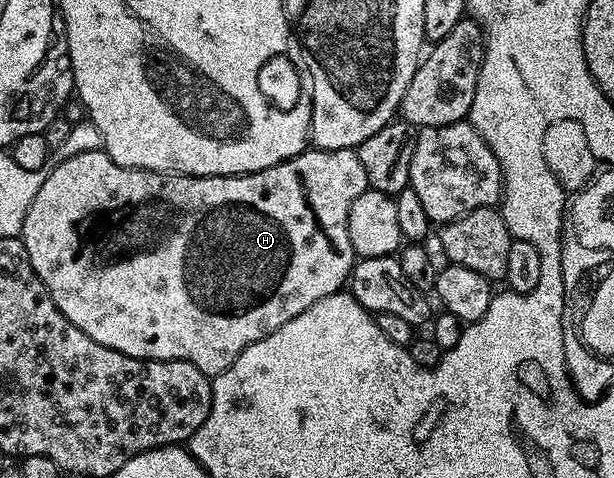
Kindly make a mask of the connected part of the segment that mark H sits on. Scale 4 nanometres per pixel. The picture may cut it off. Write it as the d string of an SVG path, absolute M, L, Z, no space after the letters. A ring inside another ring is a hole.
M306 149L302 154L288 159L285 163L279 163L270 169L262 169L249 175L173 175L159 171L143 171L140 167L123 167L118 165L109 157L105 150L78 153L69 159L59 160L55 165L57 166L56 168L53 166L48 171L46 181L42 181L42 189L38 189L34 201L30 201L30 209L26 209L26 221L22 225L19 238L24 240L26 253L30 257L30 265L34 265L34 273L38 273L38 277L46 285L54 305L58 305L61 313L78 329L82 329L82 333L86 333L86 337L98 341L98 345L106 345L110 349L114 349L118 353L126 353L130 357L138 357L139 359L177 359L178 361L186 361L190 365L194 365L199 371L209 377L220 375L226 369L230 369L230 365L234 365L236 358L247 347L254 345L254 341L262 341L270 333L274 333L274 329L282 329L282 325L286 325L286 321L290 321L294 317L298 317L298 313L310 309L310 305L314 305L314 301L322 301L322 297L330 297L336 291L341 290L349 282L352 268L358 259L354 249L350 245L348 218L350 217L350 205L354 205L354 201L363 191L369 190L369 185L366 169L362 169L362 161L358 161L356 152L352 149L338 149L337 151Z

